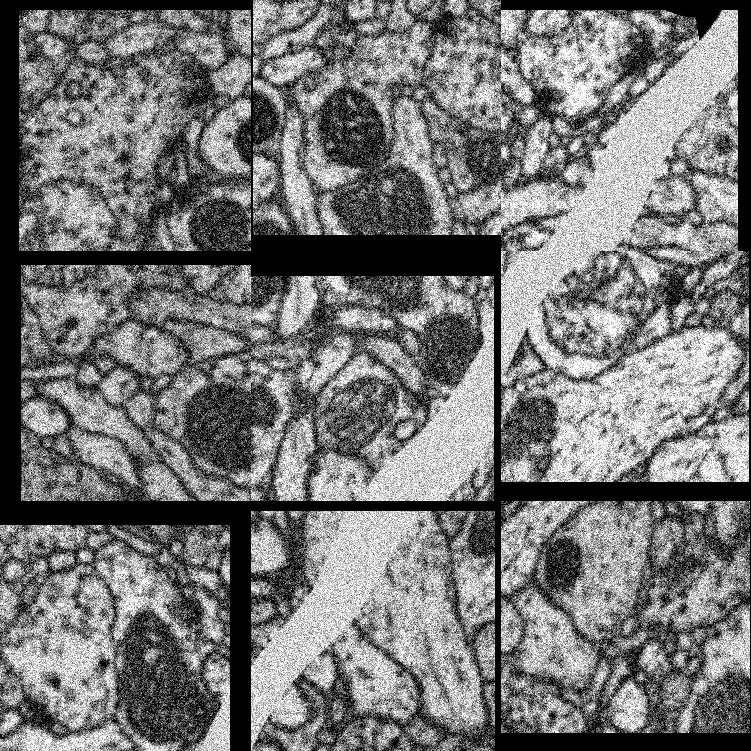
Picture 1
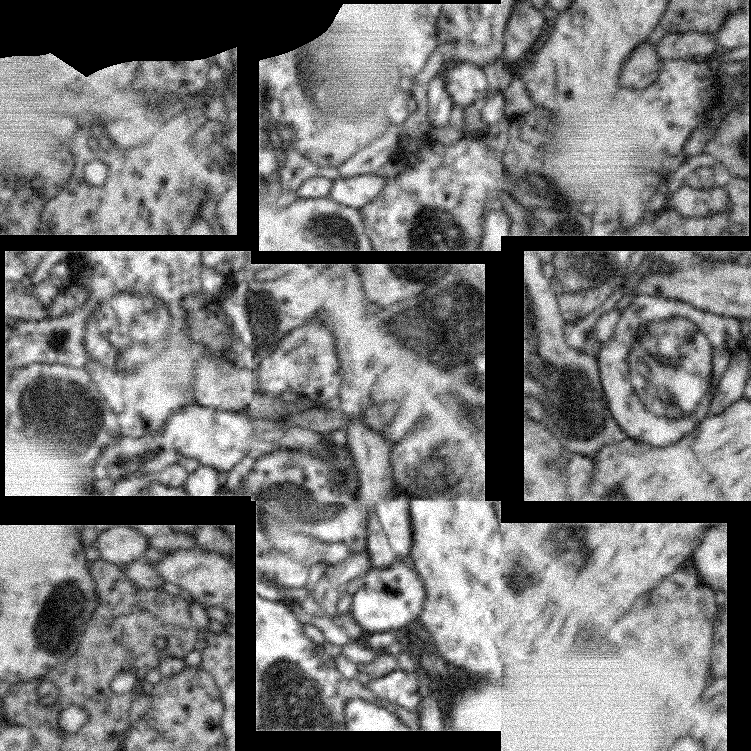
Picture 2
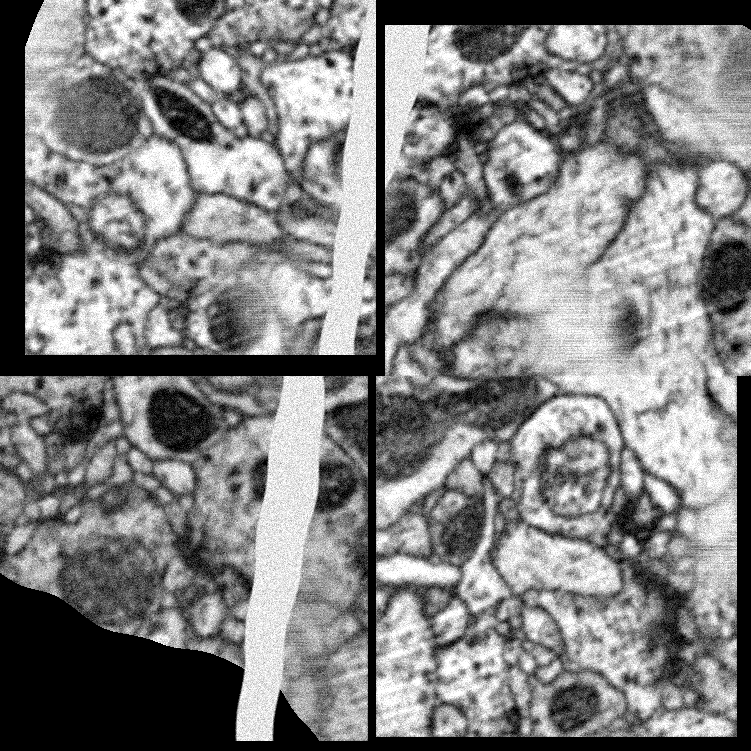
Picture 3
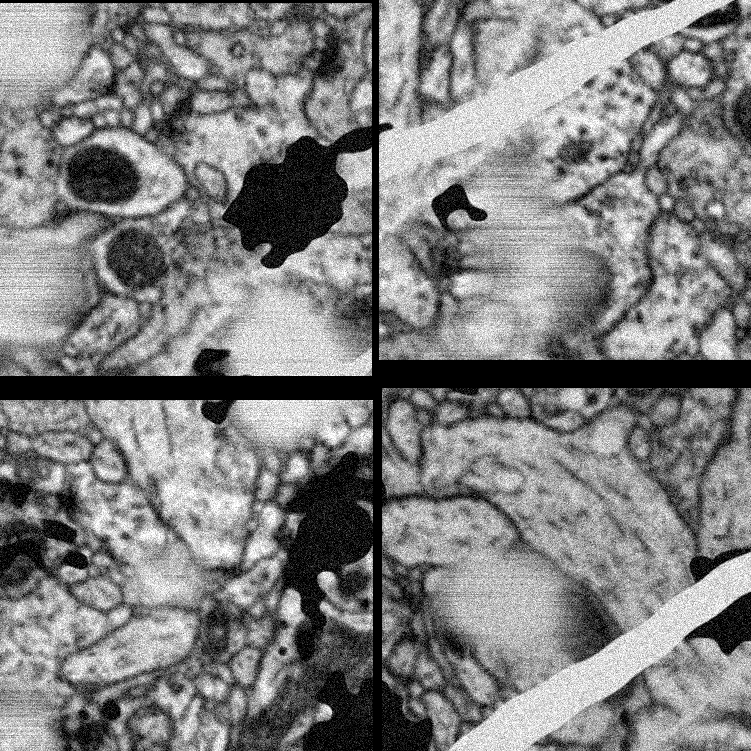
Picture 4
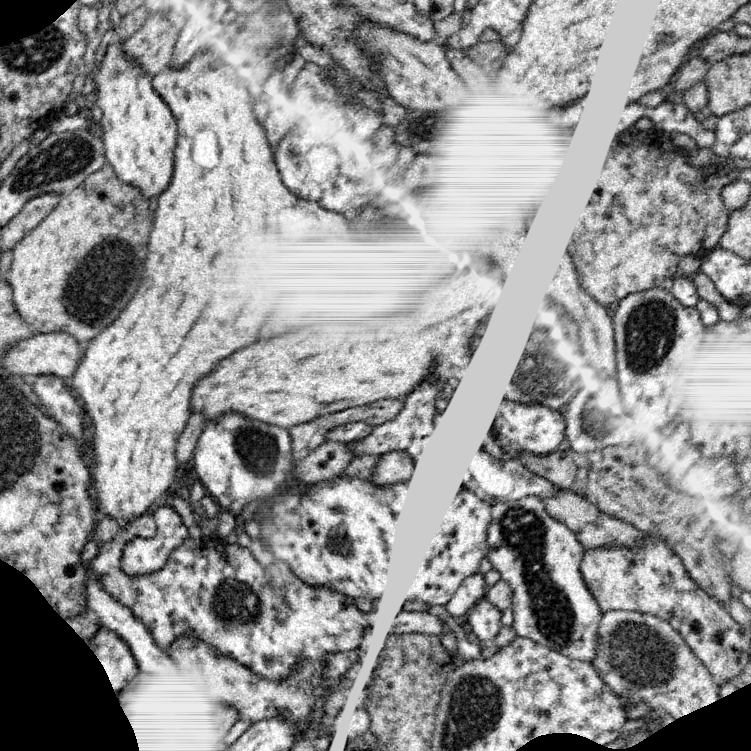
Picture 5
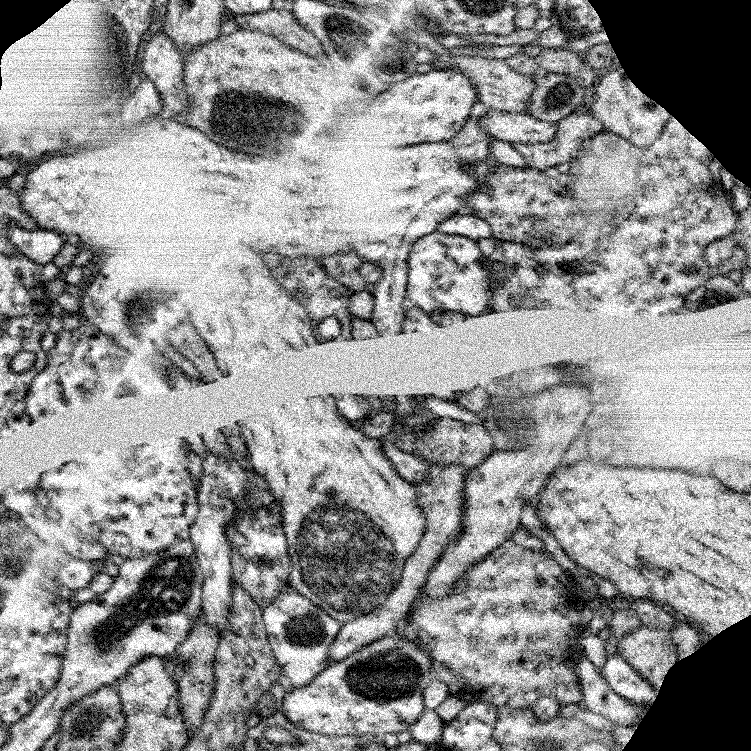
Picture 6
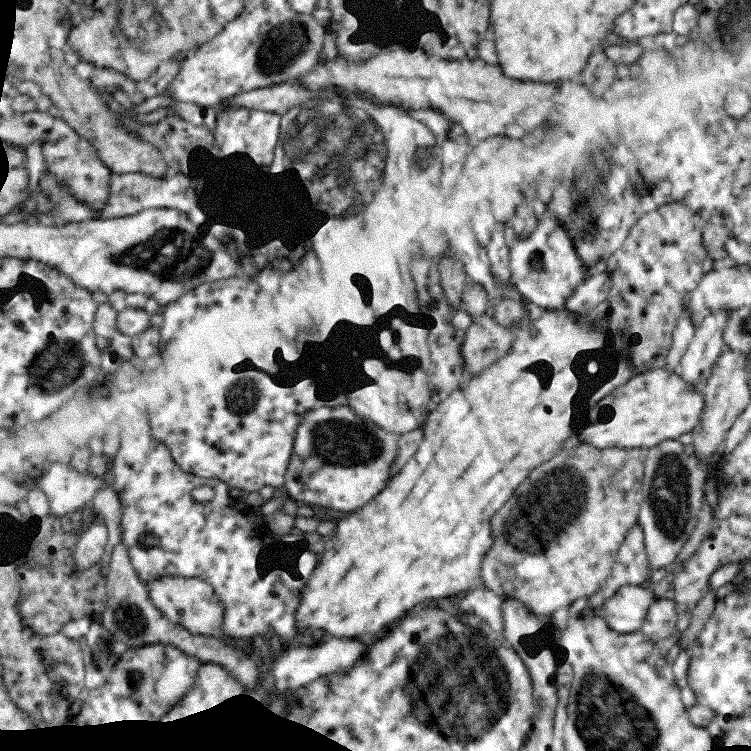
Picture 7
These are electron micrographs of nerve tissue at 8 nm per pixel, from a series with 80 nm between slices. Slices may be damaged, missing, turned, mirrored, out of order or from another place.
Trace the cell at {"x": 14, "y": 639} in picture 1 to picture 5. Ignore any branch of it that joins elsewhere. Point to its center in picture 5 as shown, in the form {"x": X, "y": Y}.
{"x": 219, "y": 682}

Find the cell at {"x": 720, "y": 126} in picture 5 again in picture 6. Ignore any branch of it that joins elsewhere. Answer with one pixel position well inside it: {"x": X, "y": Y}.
{"x": 625, "y": 682}

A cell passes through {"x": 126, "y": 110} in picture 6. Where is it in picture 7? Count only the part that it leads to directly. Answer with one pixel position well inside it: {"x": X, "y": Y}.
{"x": 482, "y": 602}

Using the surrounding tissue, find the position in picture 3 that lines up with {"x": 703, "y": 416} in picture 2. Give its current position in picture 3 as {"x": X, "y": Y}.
{"x": 626, "y": 447}

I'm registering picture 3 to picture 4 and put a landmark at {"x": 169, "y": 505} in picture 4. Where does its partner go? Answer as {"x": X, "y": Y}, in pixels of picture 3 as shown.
{"x": 429, "y": 662}

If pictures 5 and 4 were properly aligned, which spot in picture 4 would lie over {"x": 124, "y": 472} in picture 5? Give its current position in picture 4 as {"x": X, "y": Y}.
{"x": 407, "y": 300}

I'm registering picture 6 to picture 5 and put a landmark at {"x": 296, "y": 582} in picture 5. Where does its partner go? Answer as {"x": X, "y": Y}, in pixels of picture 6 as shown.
{"x": 31, "y": 383}

